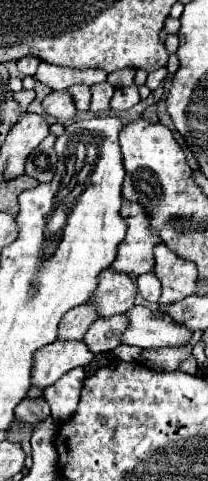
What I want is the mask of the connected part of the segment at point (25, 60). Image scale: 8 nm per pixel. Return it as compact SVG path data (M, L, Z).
M22 57L18 61L18 71L22 75L36 75L38 65L40 65L40 59L36 59L36 57Z

